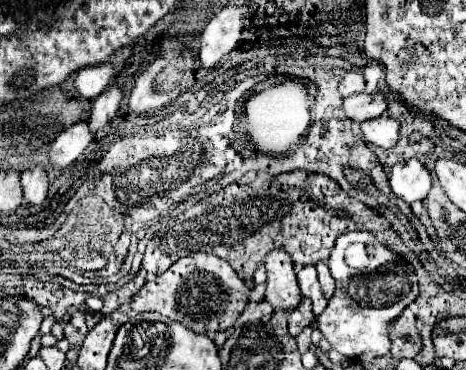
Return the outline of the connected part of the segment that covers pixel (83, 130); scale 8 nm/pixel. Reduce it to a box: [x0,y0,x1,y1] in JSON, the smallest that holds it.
[49,122,93,170]

